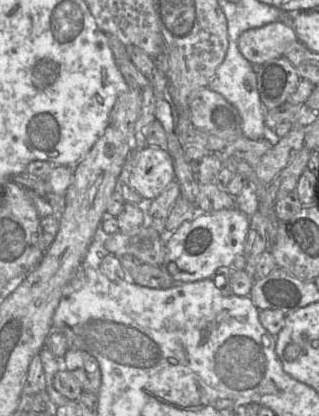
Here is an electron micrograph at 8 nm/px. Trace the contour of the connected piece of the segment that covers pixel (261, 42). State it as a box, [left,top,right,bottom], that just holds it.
[237,21,297,64]

